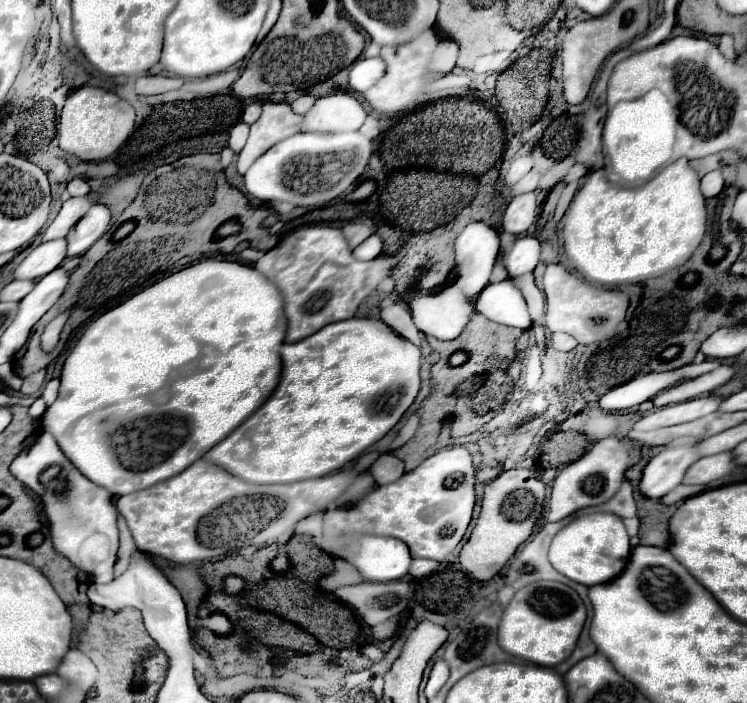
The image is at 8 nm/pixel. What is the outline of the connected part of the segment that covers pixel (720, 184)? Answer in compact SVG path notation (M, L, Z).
M710 171L700 179L700 189L704 197L716 197L724 189L724 179L720 171Z

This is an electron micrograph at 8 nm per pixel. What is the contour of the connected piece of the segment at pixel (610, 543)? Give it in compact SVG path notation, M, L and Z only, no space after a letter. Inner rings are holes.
M588 513L572 519L552 539L548 559L556 571L582 585L598 585L618 577L630 555L630 537L622 517L614 513Z

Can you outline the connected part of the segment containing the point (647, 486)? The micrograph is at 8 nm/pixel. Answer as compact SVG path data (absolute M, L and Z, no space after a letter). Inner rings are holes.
M676 447L666 449L660 455L656 455L644 469L644 475L638 483L638 489L642 495L660 499L668 491L672 491L676 485L682 483L682 477L686 469L698 459L696 447Z

